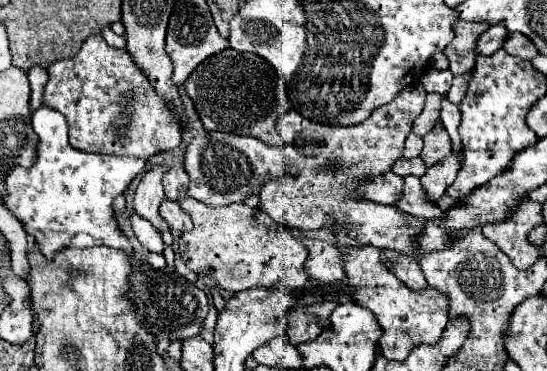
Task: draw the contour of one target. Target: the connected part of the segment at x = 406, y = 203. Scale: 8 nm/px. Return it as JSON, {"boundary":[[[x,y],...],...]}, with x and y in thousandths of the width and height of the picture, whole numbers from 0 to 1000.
{"boundary":[[[755,472],[740,477],[740,515],[726,542],[726,558],[766,590],[810,590],[810,569],[799,558],[799,547],[788,547],[788,536],[781,536],[770,488]]]}

